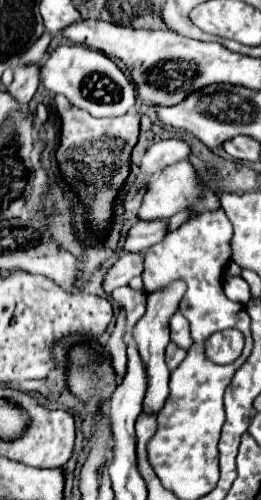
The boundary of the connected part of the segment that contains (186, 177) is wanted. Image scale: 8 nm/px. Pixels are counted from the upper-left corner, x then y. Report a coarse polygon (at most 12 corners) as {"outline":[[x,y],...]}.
{"outline":[[183,160],[147,186],[137,218],[167,220],[201,202],[221,208],[201,194],[197,172]]}

